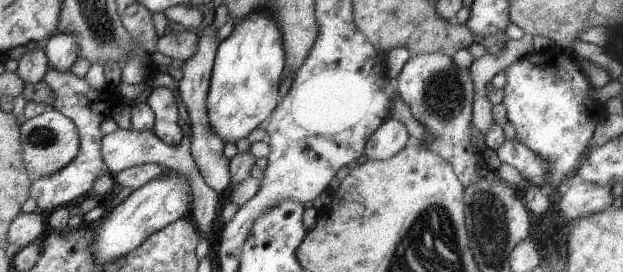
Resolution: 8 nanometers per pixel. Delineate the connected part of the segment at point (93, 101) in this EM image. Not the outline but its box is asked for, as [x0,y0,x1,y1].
[28,68,119,218]

